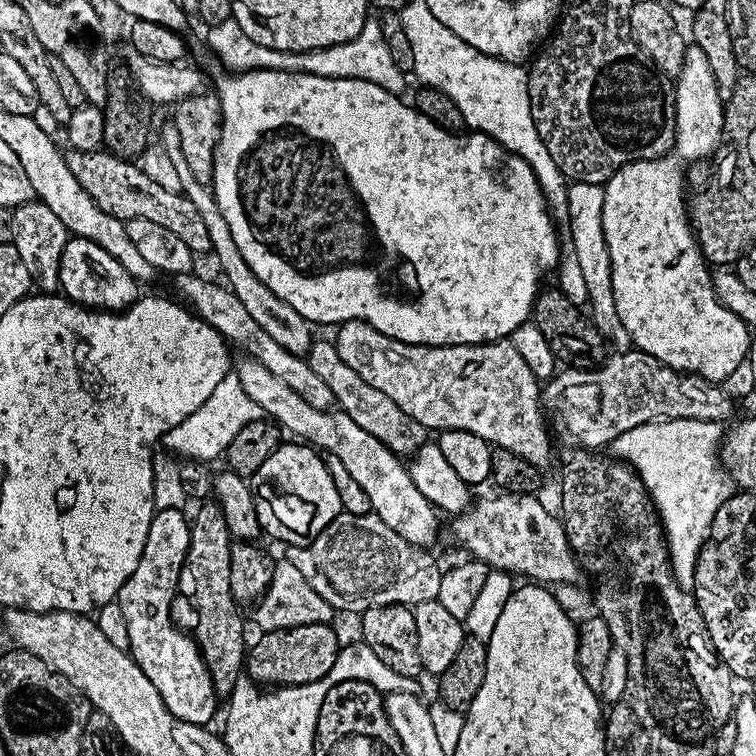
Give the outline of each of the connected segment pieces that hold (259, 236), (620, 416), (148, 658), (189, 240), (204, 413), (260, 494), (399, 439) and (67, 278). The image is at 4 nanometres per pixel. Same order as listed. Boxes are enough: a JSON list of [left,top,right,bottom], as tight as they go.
[[210,68,562,344],[542,350,734,450],[118,508,216,726],[64,150,211,254],[162,374,261,462],[250,443,342,546],[306,339,429,458],[58,236,142,312]]

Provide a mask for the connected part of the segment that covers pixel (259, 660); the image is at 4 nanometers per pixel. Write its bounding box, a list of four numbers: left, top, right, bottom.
[246,624,342,686]

